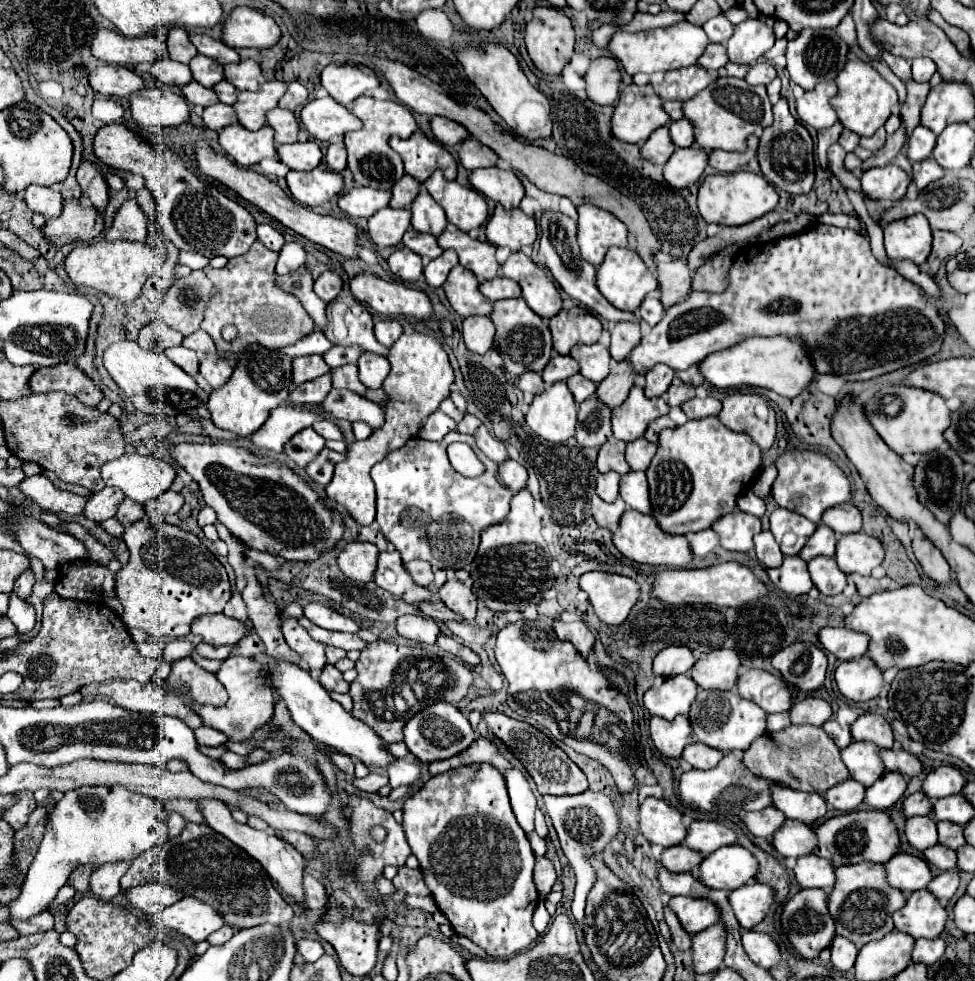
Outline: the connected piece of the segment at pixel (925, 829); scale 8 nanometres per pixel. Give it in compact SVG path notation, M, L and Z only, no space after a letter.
M910 817L906 823L906 837L912 847L918 851L924 851L932 845L938 843L938 831L936 831L936 821L932 817Z

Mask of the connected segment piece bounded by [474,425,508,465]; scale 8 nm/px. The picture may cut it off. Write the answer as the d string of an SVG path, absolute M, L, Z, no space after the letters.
M480 425L480 427L476 429L474 439L476 439L478 449L480 449L484 455L488 455L494 463L498 463L498 465L500 465L502 461L506 461L506 459L508 459L508 453L506 453L504 443L502 443L502 441L498 441L496 437L492 437L484 425Z

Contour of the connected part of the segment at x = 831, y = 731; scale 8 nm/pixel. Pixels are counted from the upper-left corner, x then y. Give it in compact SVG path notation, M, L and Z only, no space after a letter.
M830 719L830 721L826 721L824 725L824 731L828 731L828 735L836 741L836 745L840 747L840 749L844 749L850 741L852 741L852 735L850 735L850 729L848 727L842 727L842 725L838 725L834 719Z

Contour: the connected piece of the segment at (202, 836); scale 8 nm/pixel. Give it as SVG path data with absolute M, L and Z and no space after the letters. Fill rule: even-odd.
M188 823L178 837L170 839L168 843L154 845L146 853L138 855L132 861L128 873L120 879L120 887L130 889L148 881L168 883L186 895L194 895L210 903L222 913L226 923L234 925L236 929L248 929L266 921L274 925L288 925L294 917L292 907L272 887L272 881L264 873L262 865L204 823ZM232 873L236 873L236 883L226 881Z

